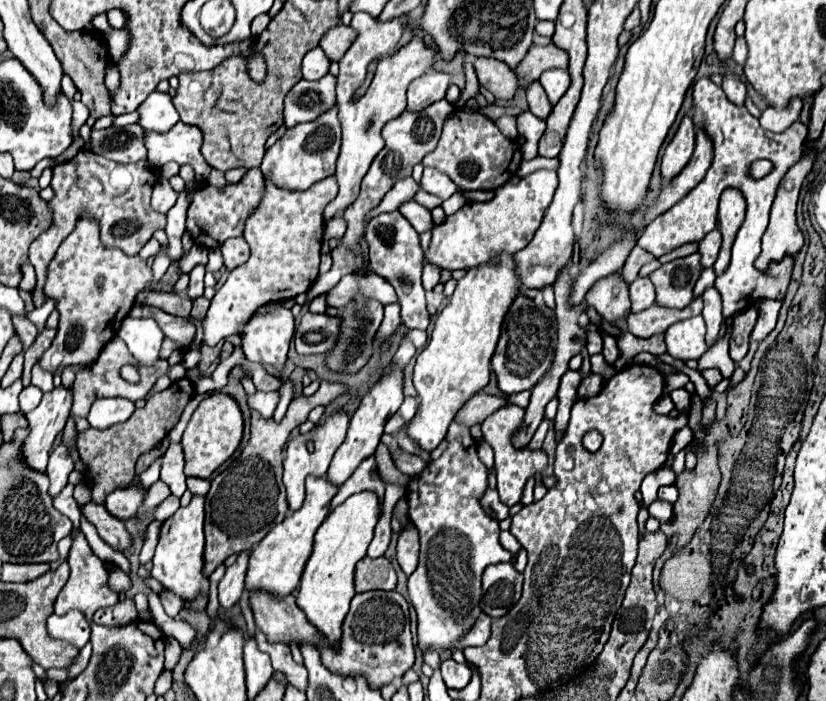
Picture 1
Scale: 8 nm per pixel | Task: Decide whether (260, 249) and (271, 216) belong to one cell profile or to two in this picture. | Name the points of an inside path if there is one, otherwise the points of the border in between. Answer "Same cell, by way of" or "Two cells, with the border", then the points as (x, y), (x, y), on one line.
Same cell, by way of (267, 235)

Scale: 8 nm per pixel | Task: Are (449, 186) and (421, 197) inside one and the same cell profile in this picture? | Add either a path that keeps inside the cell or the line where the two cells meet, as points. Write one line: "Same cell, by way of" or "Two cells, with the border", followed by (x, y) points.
Two cells, with the border (420, 189), (425, 190), (425, 192), (429, 192), (429, 194), (434, 194), (435, 196), (438, 196), (442, 201)

